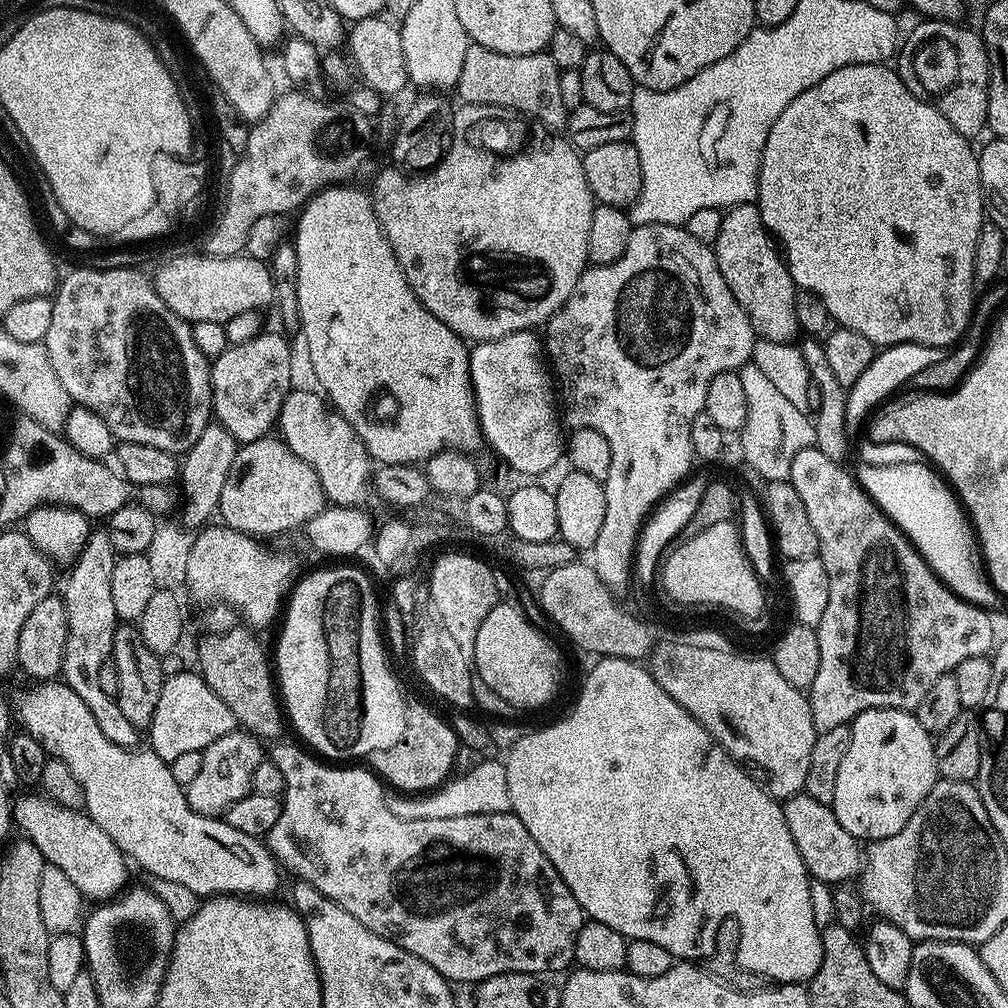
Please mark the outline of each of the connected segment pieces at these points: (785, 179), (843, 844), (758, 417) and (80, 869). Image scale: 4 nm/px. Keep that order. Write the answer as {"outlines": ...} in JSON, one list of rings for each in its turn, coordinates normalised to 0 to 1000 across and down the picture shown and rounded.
{"outlines":[[[[877,62],[835,65],[827,69],[827,73],[819,73],[819,77],[804,85],[804,89],[792,93],[792,97],[788,97],[788,101],[784,101],[784,105],[772,113],[768,125],[764,125],[754,162],[752,205],[759,226],[769,237],[770,234],[774,237],[777,257],[791,287],[812,292],[812,296],[819,300],[822,314],[832,324],[847,327],[855,331],[855,335],[863,335],[863,339],[870,343],[913,340],[937,345],[947,342],[952,337],[951,333],[961,328],[966,311],[966,244],[970,240],[970,228],[978,221],[972,161],[969,148],[960,144],[963,143],[961,136],[950,133],[950,129],[938,121],[933,108],[908,95],[895,81],[892,70],[888,66],[881,66],[885,65]]],[[[795,784],[789,790],[781,791],[776,798],[780,819],[784,819],[784,831],[788,831],[788,839],[792,839],[792,847],[796,847],[796,855],[800,859],[806,873],[813,873],[822,879],[833,879],[837,872],[850,864],[855,853],[855,841],[850,830],[844,829],[831,815],[824,801],[812,792],[804,792],[801,786]]],[[[743,359],[733,366],[736,388],[740,391],[740,413],[732,426],[738,456],[758,476],[782,476],[788,452],[797,444],[807,443],[810,427],[802,409],[792,407]]],[[[28,790],[20,798],[18,817],[20,815],[24,820],[23,828],[32,833],[34,839],[38,839],[38,843],[51,860],[62,863],[62,867],[65,867],[65,871],[73,875],[75,884],[80,890],[83,888],[95,893],[91,895],[107,895],[118,890],[124,884],[123,876],[127,873],[128,854],[125,852],[125,846],[109,831],[109,827],[105,827],[105,823],[101,823],[101,819],[97,819],[97,815],[88,812],[86,805],[74,806],[68,802],[59,802],[54,795],[36,790]]]]}

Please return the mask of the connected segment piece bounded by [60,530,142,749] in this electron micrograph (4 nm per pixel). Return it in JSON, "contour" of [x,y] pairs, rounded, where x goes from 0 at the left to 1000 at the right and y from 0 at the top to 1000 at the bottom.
{"contour":[[[99,526],[99,528],[92,527],[88,531],[87,541],[70,561],[71,568],[68,569],[67,576],[63,579],[63,587],[62,586],[62,594],[67,610],[67,624],[65,625],[65,643],[62,649],[60,671],[63,678],[67,679],[69,685],[73,685],[73,688],[77,688],[77,692],[81,692],[81,696],[85,696],[85,700],[89,700],[89,708],[93,708],[93,716],[97,716],[97,724],[101,724],[101,728],[105,728],[105,732],[109,736],[122,742],[134,743],[138,739],[135,737],[141,734],[140,727],[122,710],[121,704],[117,704],[113,691],[105,688],[105,685],[101,685],[101,680],[97,677],[97,668],[101,666],[101,661],[111,650],[111,638],[117,622],[113,593],[109,589],[109,569],[113,565],[116,555],[115,547],[111,545],[107,537],[106,527]]]}

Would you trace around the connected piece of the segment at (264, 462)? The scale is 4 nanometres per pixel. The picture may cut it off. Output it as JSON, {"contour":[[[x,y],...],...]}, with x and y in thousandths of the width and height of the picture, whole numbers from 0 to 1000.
{"contour":[[[267,431],[247,440],[237,441],[231,462],[220,482],[216,512],[222,515],[219,517],[227,524],[243,528],[246,532],[266,534],[262,532],[274,532],[277,528],[288,527],[289,524],[301,525],[322,503],[323,489],[315,470],[296,450],[292,450],[292,446],[281,436]]]}

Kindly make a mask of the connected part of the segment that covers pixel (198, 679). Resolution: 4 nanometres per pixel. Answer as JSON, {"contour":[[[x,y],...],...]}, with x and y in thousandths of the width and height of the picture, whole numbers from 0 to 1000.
{"contour":[[[175,667],[164,674],[161,681],[161,688],[157,688],[157,701],[153,703],[153,712],[151,719],[145,723],[145,734],[148,734],[150,745],[157,748],[157,752],[170,755],[178,751],[178,749],[186,745],[196,745],[201,747],[203,742],[213,736],[216,732],[224,729],[226,726],[235,725],[236,719],[232,708],[228,708],[228,704],[224,700],[224,696],[220,696],[220,692],[216,692],[216,688],[212,688],[212,685],[202,675],[202,672],[193,667]]]}

